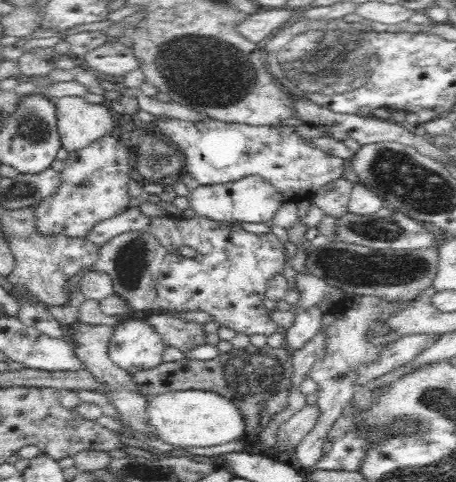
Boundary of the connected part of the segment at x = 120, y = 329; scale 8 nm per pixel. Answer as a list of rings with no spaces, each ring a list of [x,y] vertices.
[[[136,316],[113,328],[107,352],[113,364],[133,375],[160,365],[166,347],[145,317]]]

